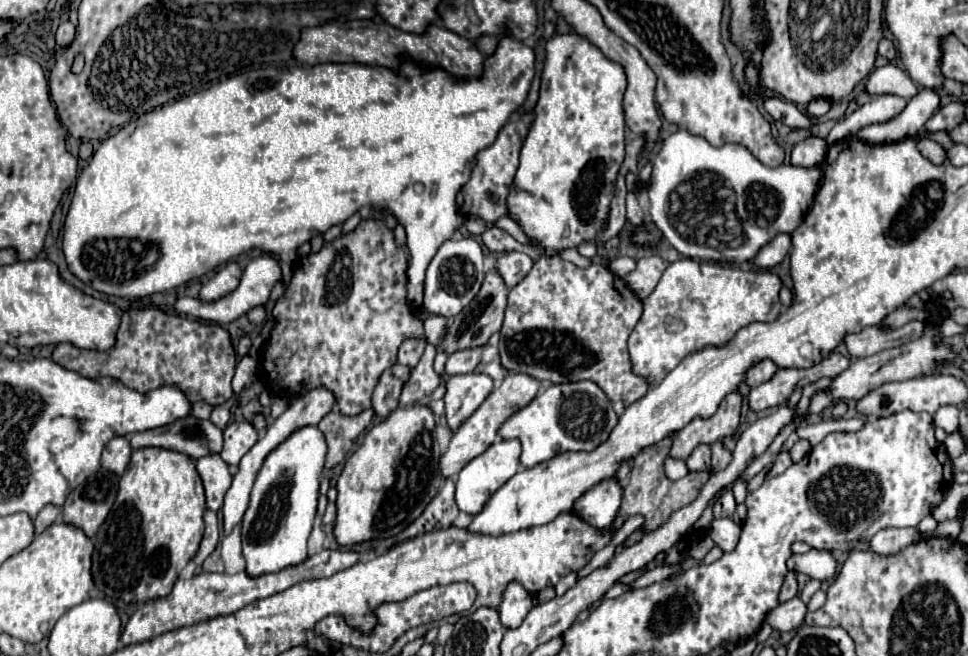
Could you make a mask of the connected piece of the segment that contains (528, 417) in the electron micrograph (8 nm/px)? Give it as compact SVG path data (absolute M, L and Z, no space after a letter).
M593 381L553 385L539 393L527 407L513 413L499 429L503 439L519 439L523 445L521 465L535 467L565 451L593 451L617 425L609 397Z

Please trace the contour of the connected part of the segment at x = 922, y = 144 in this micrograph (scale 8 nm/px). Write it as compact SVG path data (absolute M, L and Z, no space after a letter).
M921 137L921 139L915 139L915 141L917 141L919 151L921 151L931 163L941 165L941 163L945 161L945 149L943 149L937 141L933 141L933 139L929 139L929 137Z

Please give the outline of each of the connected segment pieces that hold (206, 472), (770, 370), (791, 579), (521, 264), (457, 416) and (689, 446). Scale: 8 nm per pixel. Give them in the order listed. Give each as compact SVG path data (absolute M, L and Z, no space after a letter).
M219 453L205 455L205 457L197 459L197 471L205 485L207 509L219 511L223 507L223 497L233 481L233 475L229 473L227 463L221 459Z
M765 359L765 361L757 363L757 365L749 371L749 375L747 375L747 385L749 385L749 387L759 387L761 383L767 383L775 373L777 373L777 365L775 365L773 361Z
M789 571L787 577L785 577L785 583L783 583L783 589L781 589L781 593L779 593L779 603L785 603L785 601L797 597L797 593L799 593L797 575L795 575L795 571Z
M513 251L513 253L501 255L501 257L497 259L495 267L497 267L497 271L501 273L501 277L505 279L505 285L507 285L507 287L515 287L515 285L531 271L533 259L531 259L529 255L525 255L525 253Z
M485 373L453 375L445 381L445 417L455 431L493 391L493 379Z
M729 393L713 417L693 419L685 429L681 429L675 435L669 457L685 461L697 445L701 443L713 445L725 437L733 437L739 427L741 403L743 403L743 397L739 393Z

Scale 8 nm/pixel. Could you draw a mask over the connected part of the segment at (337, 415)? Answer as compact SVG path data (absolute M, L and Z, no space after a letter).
M365 409L361 411L361 415L353 417L341 415L341 411L331 411L321 419L317 427L327 439L327 467L335 467L345 459L345 455L353 447L353 441L367 429L367 425L371 425L373 415L373 409Z

